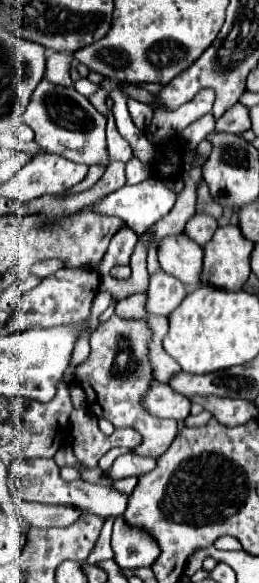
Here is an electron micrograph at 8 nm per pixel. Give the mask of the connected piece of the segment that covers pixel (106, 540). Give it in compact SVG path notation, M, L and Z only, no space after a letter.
M103 523L101 535L99 535L99 539L97 539L97 543L95 543L95 549L91 551L87 563L99 563L99 561L105 561L105 559L113 559L111 529L113 529L113 523Z

